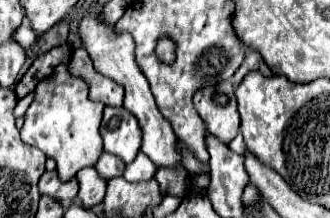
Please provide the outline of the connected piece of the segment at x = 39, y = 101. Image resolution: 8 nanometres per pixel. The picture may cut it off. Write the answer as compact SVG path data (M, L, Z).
M67 64L59 66L51 78L45 78L35 88L35 100L25 112L25 122L21 128L21 140L29 146L39 148L47 158L57 162L59 180L69 182L81 168L95 166L103 154L103 140L99 134L99 124L103 116L101 102L91 102L87 96L87 82L71 76Z

